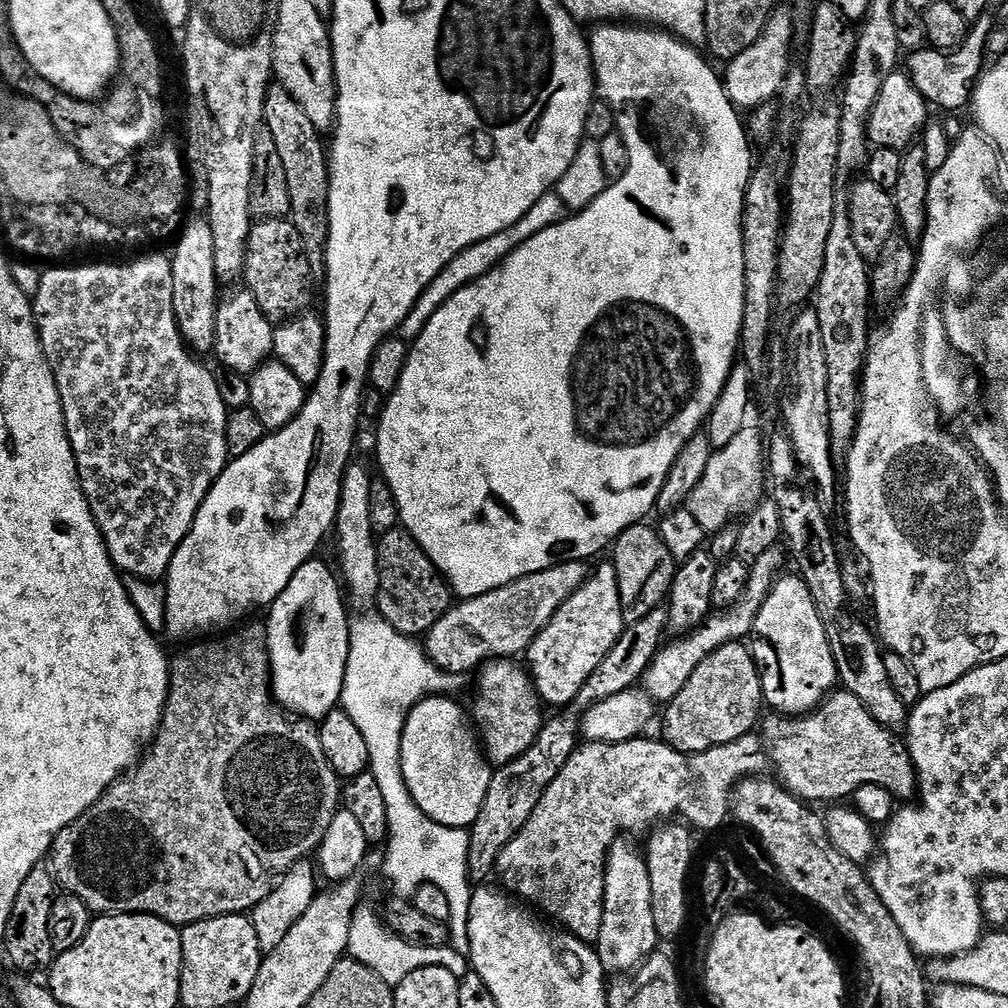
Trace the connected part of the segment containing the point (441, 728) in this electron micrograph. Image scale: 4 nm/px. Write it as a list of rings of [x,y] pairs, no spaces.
[[[447,695],[425,696],[412,705],[404,721],[400,765],[414,802],[429,818],[442,826],[468,830],[485,811],[486,790],[490,790],[494,768],[478,743],[477,733],[470,727],[465,709],[463,712],[444,696]]]

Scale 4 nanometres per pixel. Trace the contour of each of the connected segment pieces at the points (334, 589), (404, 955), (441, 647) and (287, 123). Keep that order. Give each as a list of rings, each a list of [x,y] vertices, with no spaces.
[[[313,558],[305,562],[290,578],[286,590],[267,609],[268,665],[272,667],[270,683],[277,704],[297,717],[319,722],[340,704],[340,695],[346,678],[346,662],[350,654],[349,609],[339,579],[332,580],[332,572],[320,561]]]
[[[357,907],[356,911],[352,913],[347,955],[351,959],[362,962],[362,966],[370,966],[370,970],[374,970],[374,974],[378,974],[378,978],[382,978],[382,982],[393,986],[398,985],[406,978],[410,978],[410,974],[414,974],[414,970],[422,970],[426,966],[438,966],[442,970],[450,970],[450,974],[458,977],[465,976],[469,972],[470,960],[467,955],[456,952],[452,946],[443,948],[414,946],[387,927],[378,912],[364,907]]]
[[[565,560],[563,564],[555,564],[546,570],[538,570],[538,574],[530,574],[510,582],[493,592],[475,596],[472,600],[461,599],[453,603],[439,622],[426,633],[426,651],[428,659],[442,672],[461,674],[479,669],[481,665],[493,658],[516,658],[527,653],[534,638],[554,618],[554,614],[575,592],[584,585],[590,575],[589,565],[583,560]]]
[[[279,82],[273,83],[264,96],[263,127],[274,138],[278,155],[286,169],[286,186],[290,190],[290,219],[309,250],[323,249],[328,243],[328,159],[322,133],[306,118],[306,110],[290,98]]]

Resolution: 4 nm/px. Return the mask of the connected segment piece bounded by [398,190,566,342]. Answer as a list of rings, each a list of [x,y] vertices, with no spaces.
[[[553,190],[542,198],[538,198],[538,202],[534,202],[534,206],[530,206],[530,210],[526,210],[526,214],[522,214],[522,218],[518,218],[518,222],[514,222],[514,226],[506,226],[506,230],[498,230],[498,234],[490,234],[490,238],[482,238],[482,242],[474,242],[474,246],[462,250],[462,254],[458,254],[458,258],[454,258],[454,262],[447,264],[438,274],[438,278],[434,278],[434,282],[430,282],[430,286],[426,286],[426,290],[422,290],[418,302],[414,302],[410,314],[406,314],[406,318],[400,324],[399,335],[408,342],[415,340],[416,335],[426,326],[426,322],[430,322],[432,315],[451,296],[458,294],[458,290],[462,290],[466,285],[474,283],[490,270],[497,268],[504,259],[511,256],[514,249],[525,244],[530,238],[534,238],[534,234],[542,234],[542,230],[555,224],[561,224],[565,218],[564,203],[559,194]]]

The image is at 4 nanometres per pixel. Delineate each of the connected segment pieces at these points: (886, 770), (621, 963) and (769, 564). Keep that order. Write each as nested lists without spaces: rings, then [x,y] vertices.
[[[833,691],[819,708],[801,717],[765,715],[762,728],[763,724],[762,747],[769,765],[776,767],[779,783],[805,802],[840,802],[863,784],[882,786],[904,802],[917,795],[916,768],[907,743],[895,740],[895,735],[869,714],[867,706],[846,691]]]
[[[617,838],[604,864],[604,917],[602,930],[594,945],[608,974],[628,974],[640,967],[661,943],[654,926],[650,902],[650,874],[645,853],[631,844],[631,839]]]
[[[777,546],[766,550],[766,554],[762,554],[757,560],[751,561],[746,590],[742,590],[740,597],[721,611],[724,612],[721,616],[710,614],[687,636],[673,639],[671,641],[673,644],[668,642],[661,647],[653,658],[652,665],[644,671],[642,681],[643,691],[647,692],[653,701],[667,702],[674,699],[682,690],[682,686],[686,686],[686,682],[690,682],[690,674],[694,674],[694,670],[698,670],[698,666],[702,666],[704,659],[710,654],[714,654],[714,650],[718,650],[723,644],[740,642],[751,637],[752,624],[756,621],[758,610],[762,608],[762,602],[766,600],[770,590],[776,585],[778,577],[785,571],[784,556],[786,560],[785,549]]]

